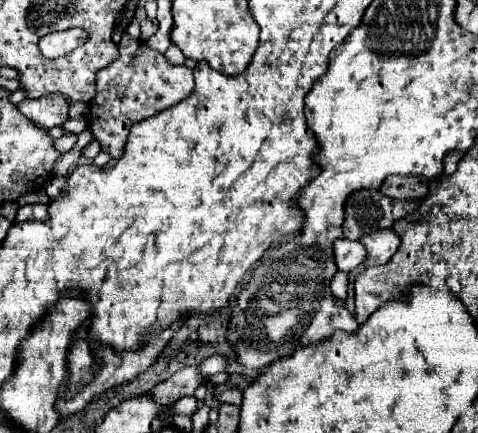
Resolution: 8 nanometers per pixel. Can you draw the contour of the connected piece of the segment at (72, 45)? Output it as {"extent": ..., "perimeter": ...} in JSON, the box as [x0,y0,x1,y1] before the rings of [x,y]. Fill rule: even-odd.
{"extent":[40,29,86,57],"perimeter":[[[68,29],[68,31],[54,31],[40,39],[40,51],[46,57],[62,57],[86,43],[86,31],[84,29]]]}

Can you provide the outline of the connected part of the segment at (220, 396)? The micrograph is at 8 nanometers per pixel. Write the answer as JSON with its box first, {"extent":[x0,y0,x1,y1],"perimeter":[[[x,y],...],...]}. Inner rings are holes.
{"extent":[216,389,242,405],"perimeter":[[[226,389],[226,391],[222,391],[222,393],[216,393],[216,399],[220,401],[220,403],[230,403],[230,405],[240,405],[242,403],[242,393],[240,393],[240,389]]]}

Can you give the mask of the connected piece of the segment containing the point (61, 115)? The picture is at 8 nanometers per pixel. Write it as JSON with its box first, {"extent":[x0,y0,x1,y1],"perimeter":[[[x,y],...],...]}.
{"extent":[18,97,68,131],"perimeter":[[[42,97],[42,101],[22,101],[18,111],[36,127],[50,131],[68,119],[68,101],[64,97]]]}

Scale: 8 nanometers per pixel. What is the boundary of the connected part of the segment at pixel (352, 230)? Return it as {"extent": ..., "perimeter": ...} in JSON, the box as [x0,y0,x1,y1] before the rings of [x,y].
{"extent":[344,191,418,241],"perimeter":[[[358,191],[350,195],[346,203],[346,225],[344,237],[352,241],[360,241],[364,235],[372,233],[372,229],[390,229],[394,221],[414,213],[418,201],[412,201],[410,207],[396,207],[390,197],[376,191]]]}

